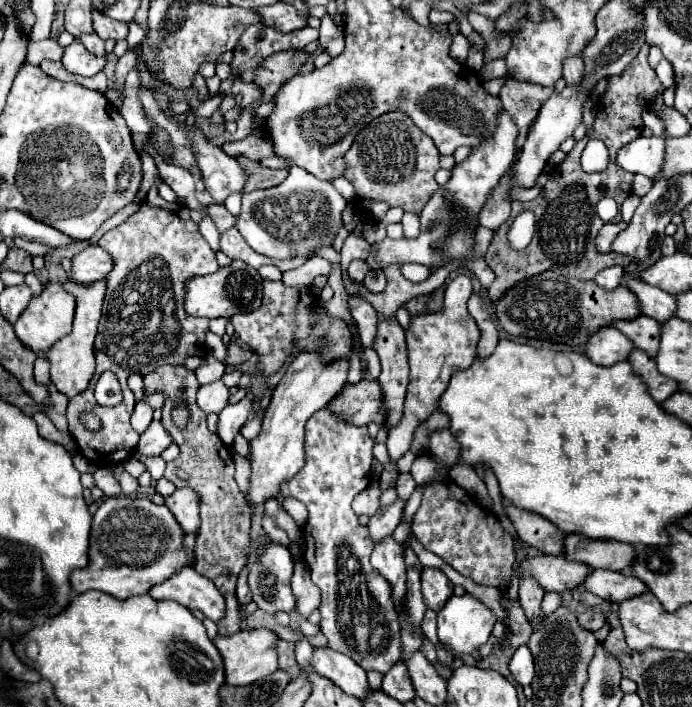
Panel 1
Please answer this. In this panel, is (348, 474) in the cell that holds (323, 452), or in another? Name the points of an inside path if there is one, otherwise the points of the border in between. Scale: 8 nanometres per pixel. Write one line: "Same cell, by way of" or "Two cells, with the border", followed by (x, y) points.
Same cell, by way of (332, 467)

